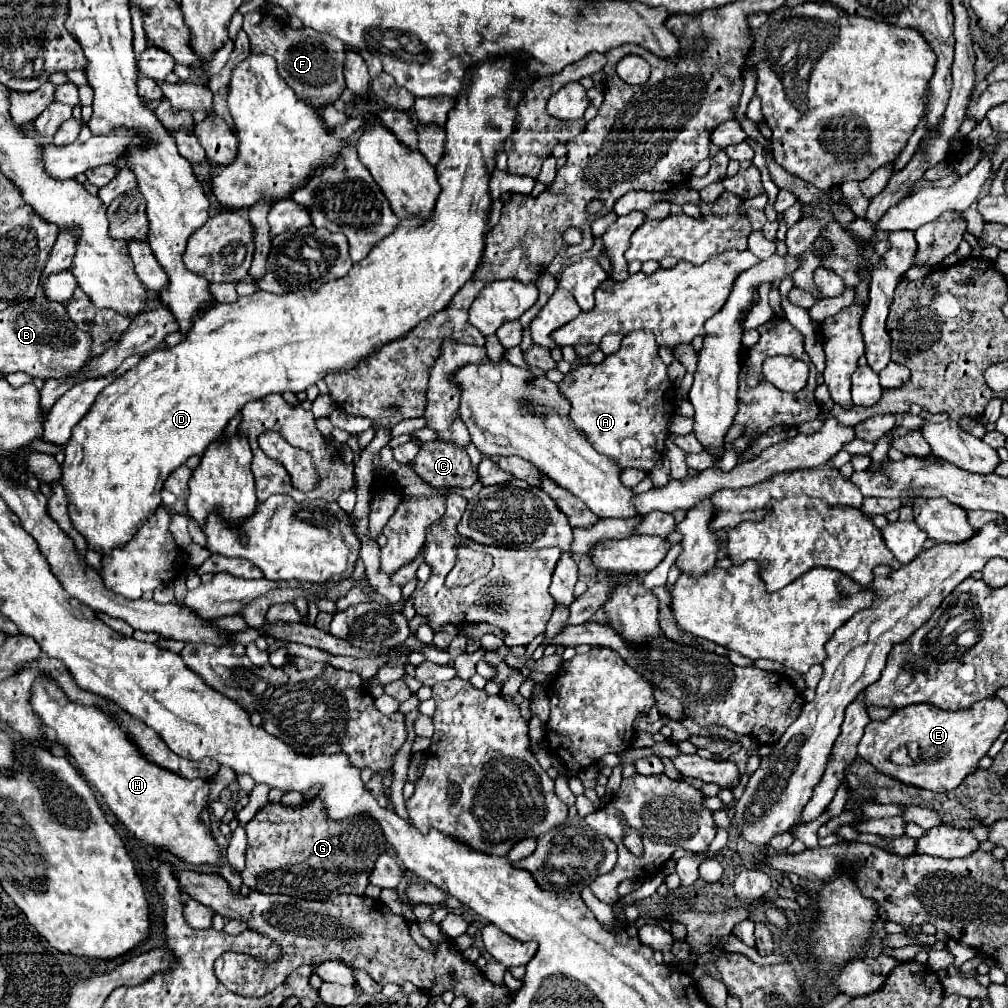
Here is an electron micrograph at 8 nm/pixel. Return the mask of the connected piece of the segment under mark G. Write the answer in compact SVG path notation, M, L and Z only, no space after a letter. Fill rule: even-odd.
M304 802L300 808L284 808L282 804L266 804L256 812L256 816L246 824L248 848L246 848L246 868L240 872L242 882L256 892L264 894L288 894L304 900L330 900L342 894L362 896L368 886L368 876L374 868L378 856L386 850L384 834L370 816L350 816L332 824L324 820L320 804Z

